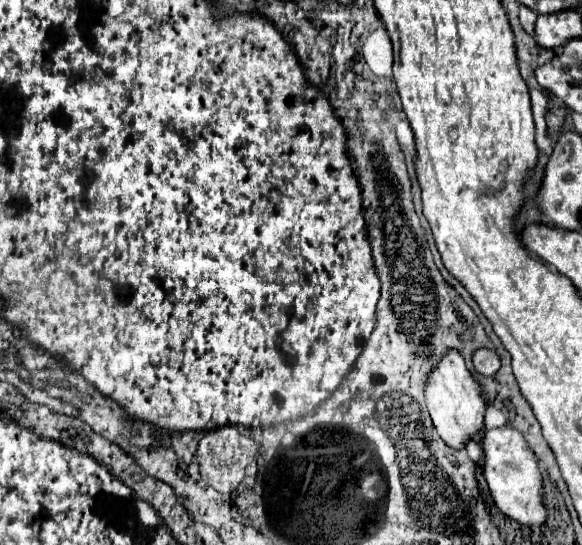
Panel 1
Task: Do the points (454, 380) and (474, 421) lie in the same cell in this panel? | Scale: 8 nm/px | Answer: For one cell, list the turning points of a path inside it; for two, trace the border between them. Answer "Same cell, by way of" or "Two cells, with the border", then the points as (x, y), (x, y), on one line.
Same cell, by way of (466, 400)

